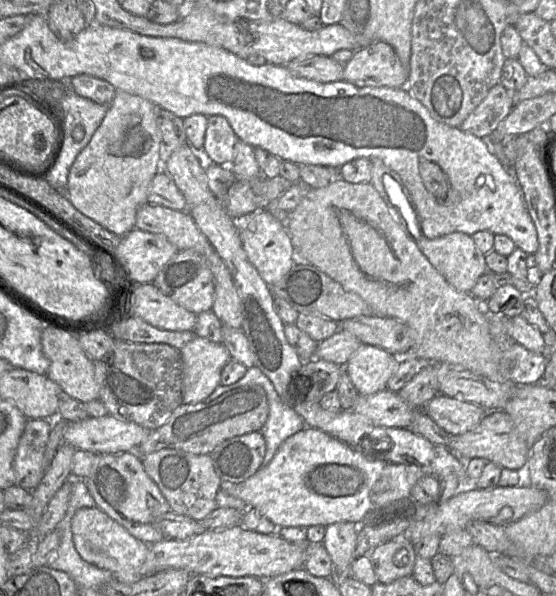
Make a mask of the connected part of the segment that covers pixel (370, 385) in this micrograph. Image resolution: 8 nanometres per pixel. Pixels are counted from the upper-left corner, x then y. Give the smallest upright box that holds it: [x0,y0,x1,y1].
[345,344,399,395]

